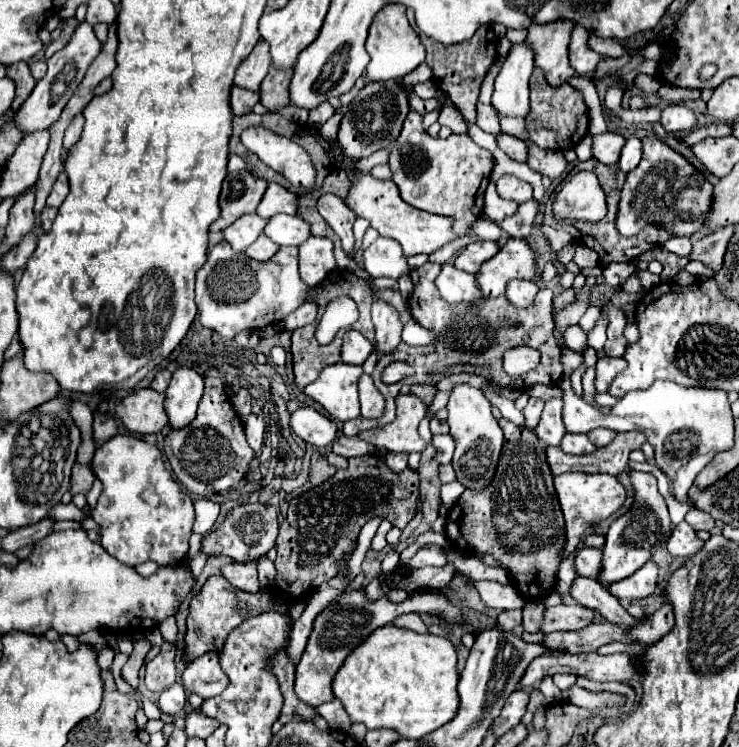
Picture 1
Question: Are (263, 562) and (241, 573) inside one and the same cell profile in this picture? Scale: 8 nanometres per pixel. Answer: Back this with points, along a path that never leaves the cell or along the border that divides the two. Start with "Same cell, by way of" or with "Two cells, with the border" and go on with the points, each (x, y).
Two cells, with the border (256, 561), (259, 583), (261, 583), (261, 591)

